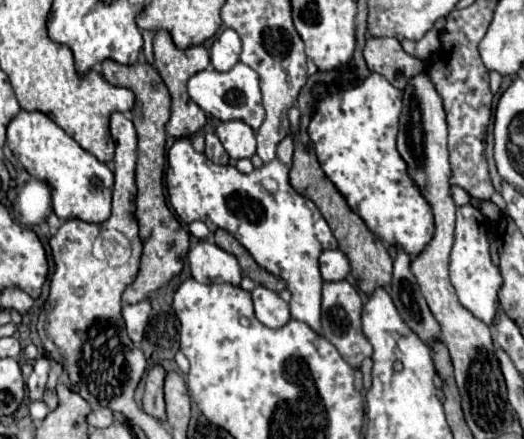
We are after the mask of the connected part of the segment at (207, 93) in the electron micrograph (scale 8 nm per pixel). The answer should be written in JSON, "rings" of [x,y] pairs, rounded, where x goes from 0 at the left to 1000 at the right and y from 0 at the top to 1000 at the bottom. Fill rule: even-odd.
{"rings":[[[452,144],[437,162],[422,166],[410,157],[387,157],[361,180],[361,221],[399,262],[441,276],[456,271],[471,280],[483,298],[490,298],[506,271],[506,248],[498,239],[498,207],[494,207],[494,171],[468,144]]]}

